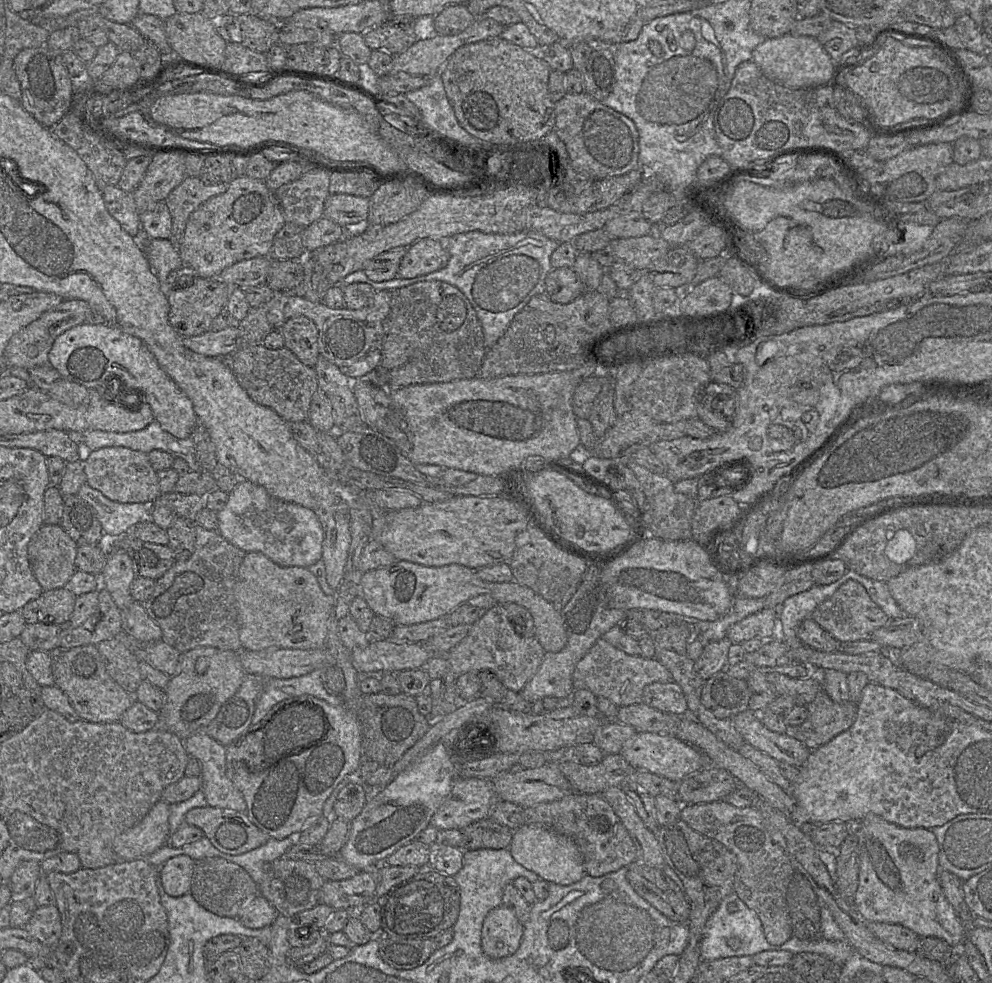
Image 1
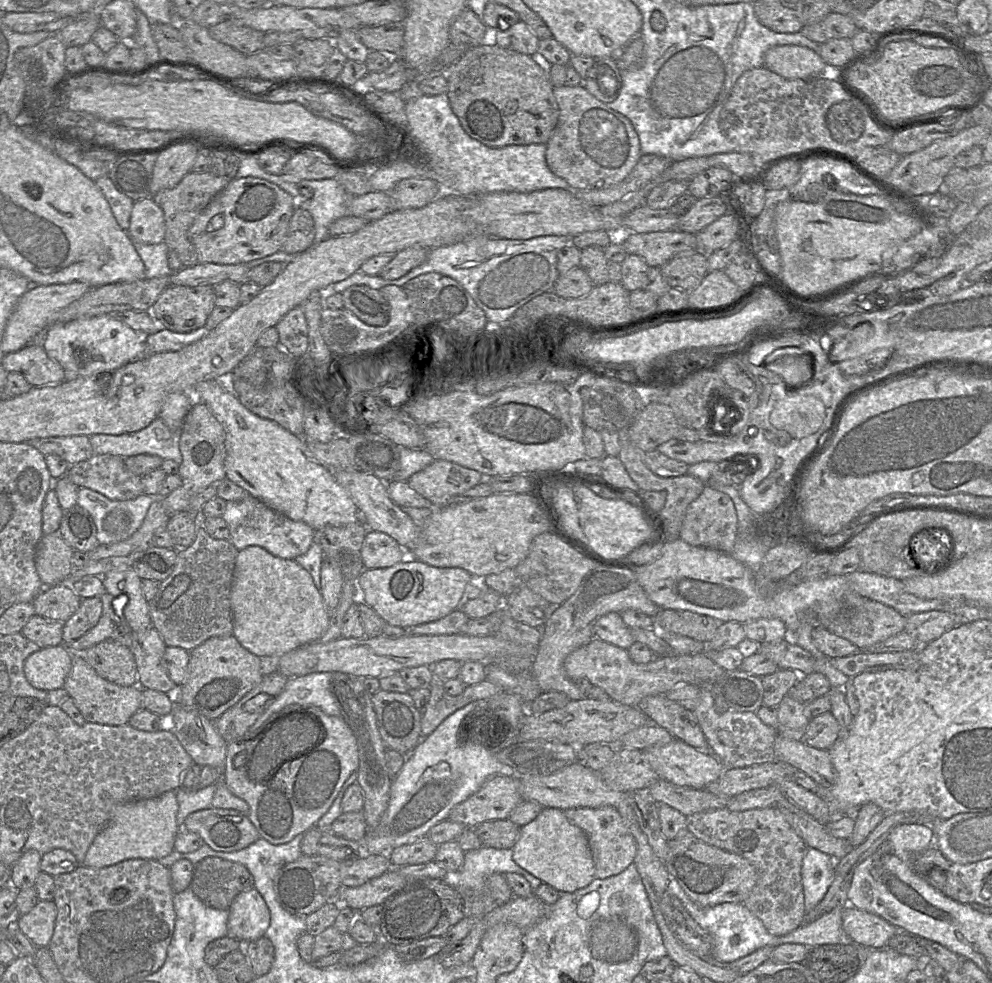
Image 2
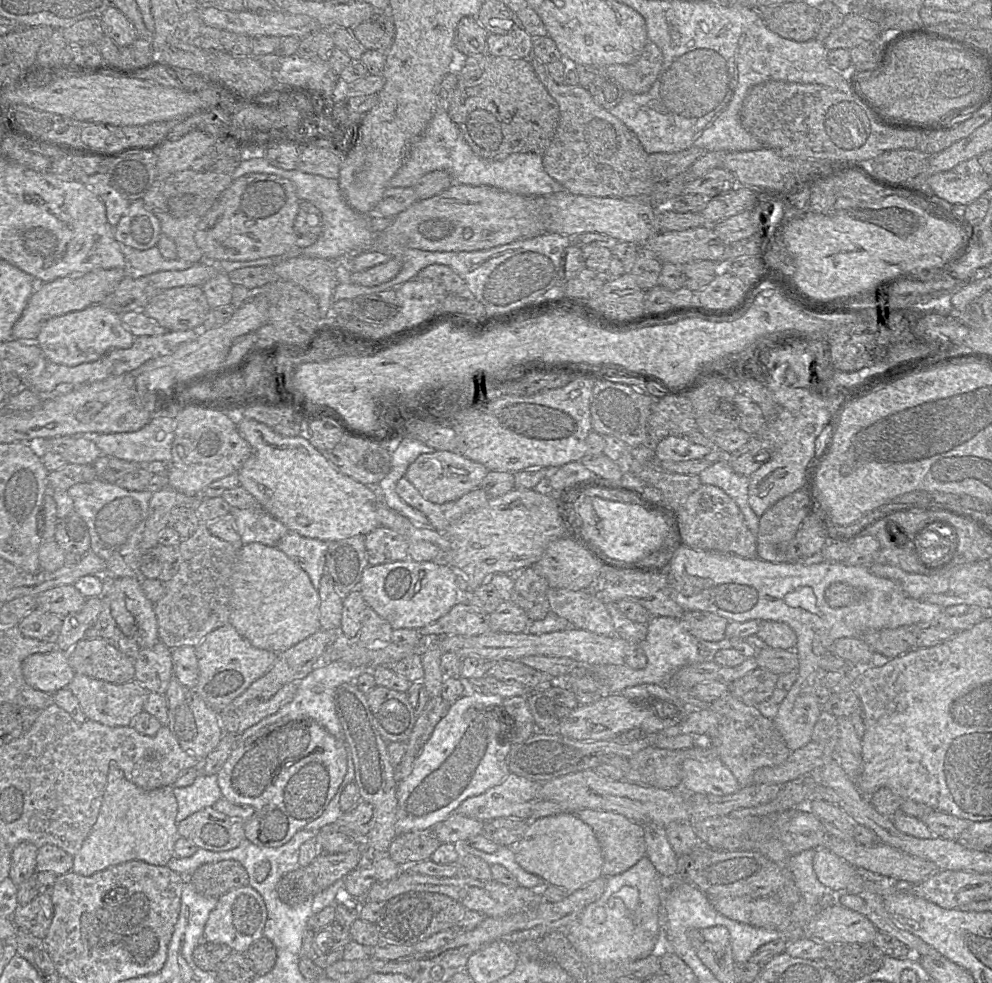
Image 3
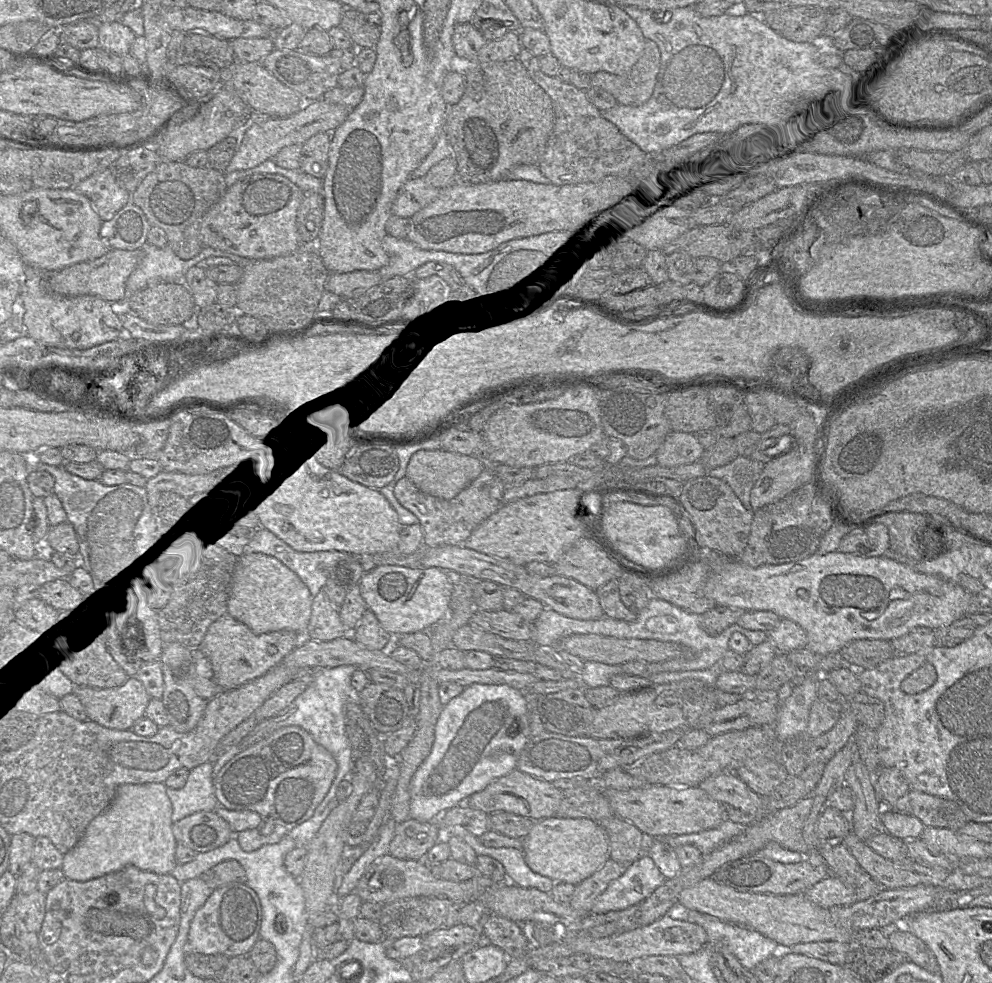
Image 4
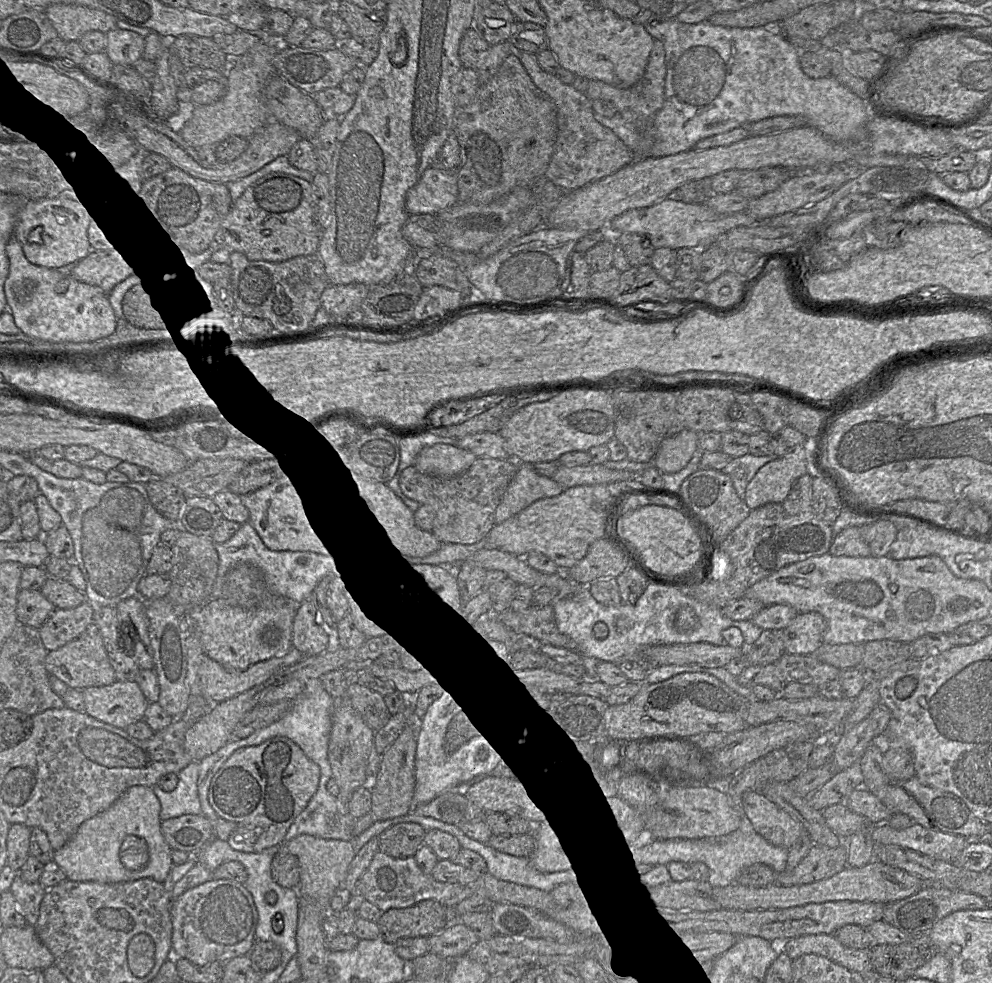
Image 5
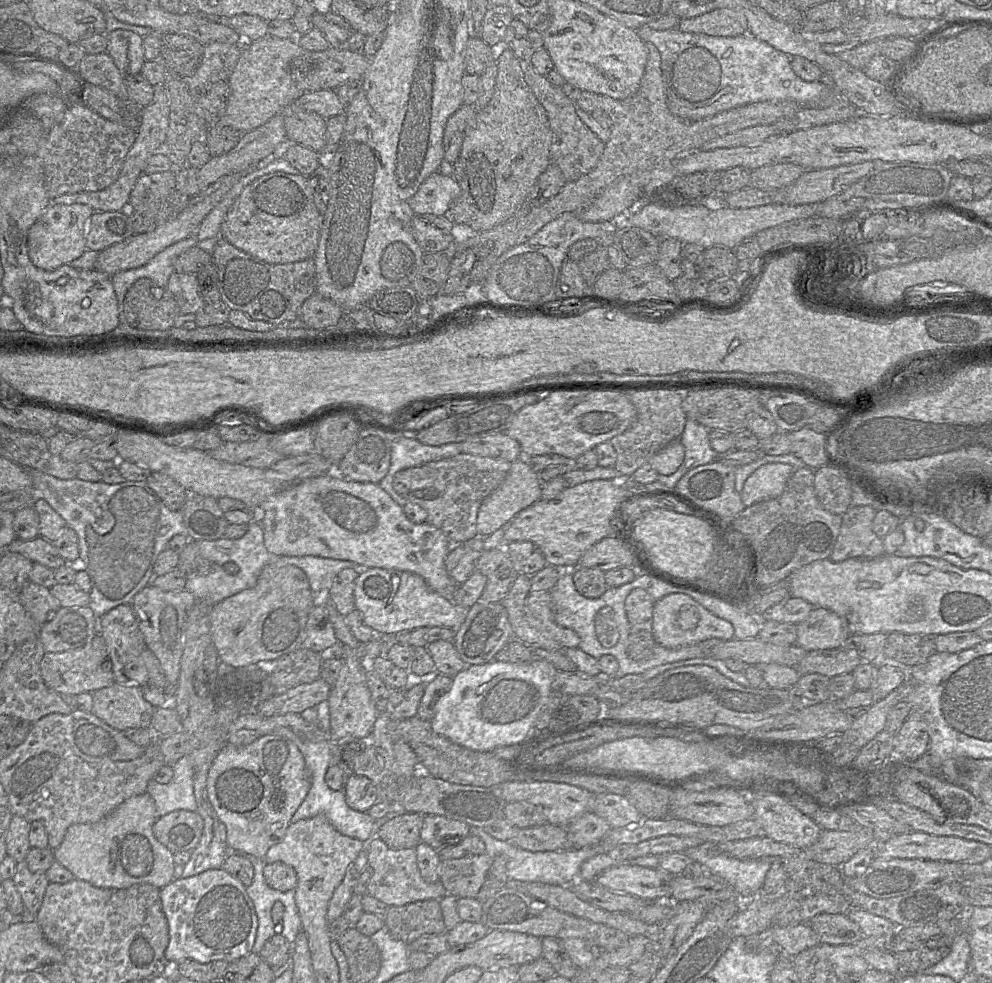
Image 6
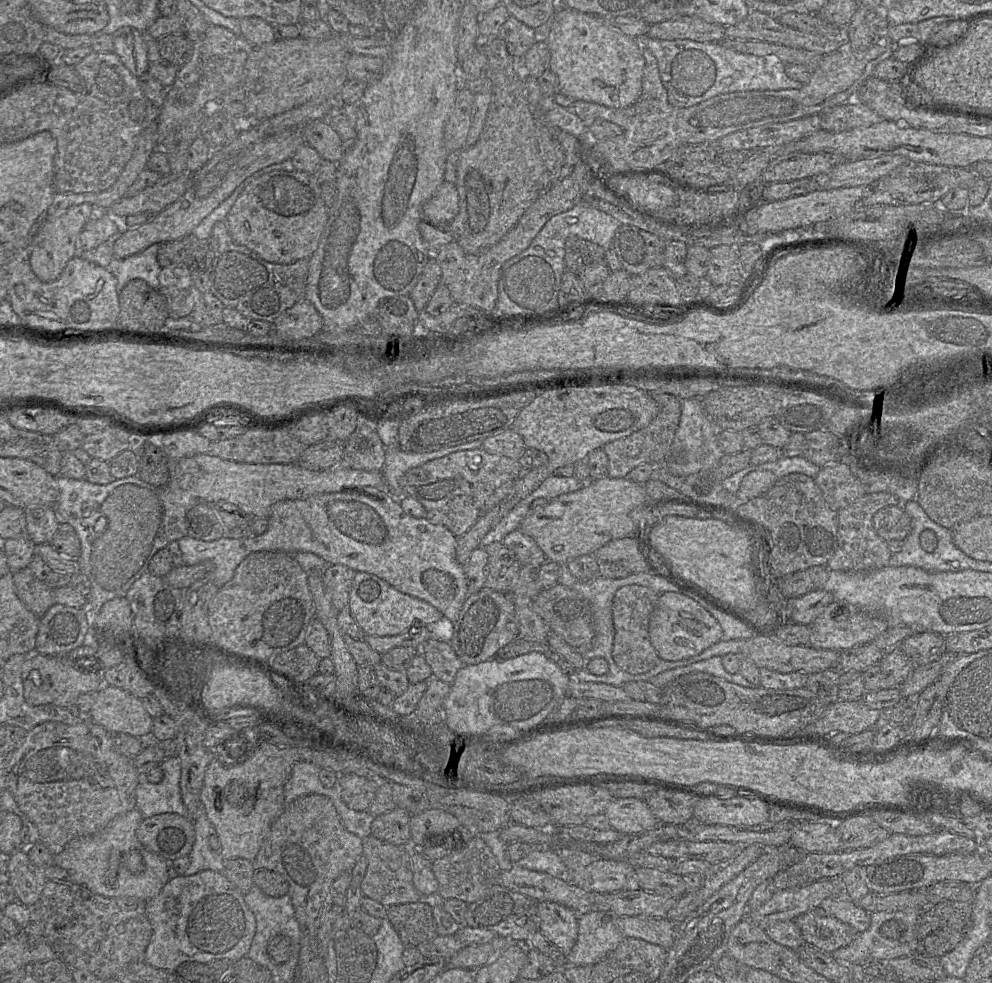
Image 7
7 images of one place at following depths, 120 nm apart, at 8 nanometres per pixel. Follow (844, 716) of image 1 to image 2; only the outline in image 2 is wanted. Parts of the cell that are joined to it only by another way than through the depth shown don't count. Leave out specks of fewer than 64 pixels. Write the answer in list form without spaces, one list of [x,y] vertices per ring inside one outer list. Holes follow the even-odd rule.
[[[829,711],[809,721],[802,741],[810,747],[828,751],[839,737],[841,737],[840,725]]]

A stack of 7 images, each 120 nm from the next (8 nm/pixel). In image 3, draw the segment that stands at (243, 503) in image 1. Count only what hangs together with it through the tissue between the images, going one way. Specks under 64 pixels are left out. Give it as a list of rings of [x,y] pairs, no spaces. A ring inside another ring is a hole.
[[[261,507],[231,509],[243,545],[258,542],[276,547],[289,529]]]

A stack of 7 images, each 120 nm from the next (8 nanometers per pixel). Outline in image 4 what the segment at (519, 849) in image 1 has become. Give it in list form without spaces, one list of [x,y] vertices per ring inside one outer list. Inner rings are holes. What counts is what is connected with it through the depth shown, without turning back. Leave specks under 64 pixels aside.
[[[553,816],[535,821],[530,833],[523,839],[523,853],[527,865],[534,872],[549,877],[558,883],[578,885],[593,875],[610,858],[610,840],[605,829],[591,819]]]

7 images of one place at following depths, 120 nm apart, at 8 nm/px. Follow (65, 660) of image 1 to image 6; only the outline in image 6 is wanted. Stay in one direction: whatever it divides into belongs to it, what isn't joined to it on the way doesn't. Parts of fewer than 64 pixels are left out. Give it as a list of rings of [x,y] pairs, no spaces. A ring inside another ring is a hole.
[[[113,683],[93,694],[92,713],[114,729],[150,728],[155,707],[143,696],[142,687]]]

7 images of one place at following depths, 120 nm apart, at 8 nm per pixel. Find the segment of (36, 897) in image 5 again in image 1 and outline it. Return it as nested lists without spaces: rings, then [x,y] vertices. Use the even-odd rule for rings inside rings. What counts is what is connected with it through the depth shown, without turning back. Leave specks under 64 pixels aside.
[[[55,905],[38,907],[24,929],[42,944],[53,948],[62,932],[58,908]]]

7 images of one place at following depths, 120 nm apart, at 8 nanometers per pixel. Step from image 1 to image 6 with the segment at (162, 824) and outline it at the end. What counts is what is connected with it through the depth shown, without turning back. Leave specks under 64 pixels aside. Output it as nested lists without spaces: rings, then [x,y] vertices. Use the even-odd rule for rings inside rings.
[[[148,793],[133,796],[97,822],[70,826],[63,842],[53,851],[54,859],[66,867],[74,878],[98,888],[126,889],[136,884],[150,884],[161,889],[175,879],[175,862],[173,854],[153,834],[157,818],[154,800]]]

